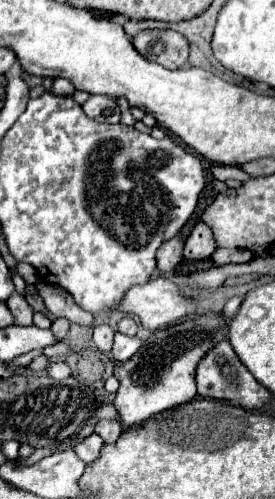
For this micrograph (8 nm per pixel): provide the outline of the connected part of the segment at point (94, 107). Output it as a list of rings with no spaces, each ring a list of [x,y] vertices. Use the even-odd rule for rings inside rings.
[[[106,94],[90,96],[90,98],[82,104],[82,110],[86,112],[88,118],[92,118],[92,120],[96,120],[96,122],[108,122],[108,124],[120,122],[120,116],[122,116],[122,110],[120,110],[120,106],[116,104],[116,100],[110,98],[110,96],[106,96]]]

